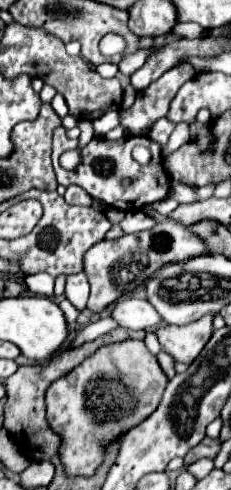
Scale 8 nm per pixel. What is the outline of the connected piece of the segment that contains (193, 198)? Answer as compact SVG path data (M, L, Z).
M172 181L169 194L179 204L191 204L197 201L196 190L183 183Z

